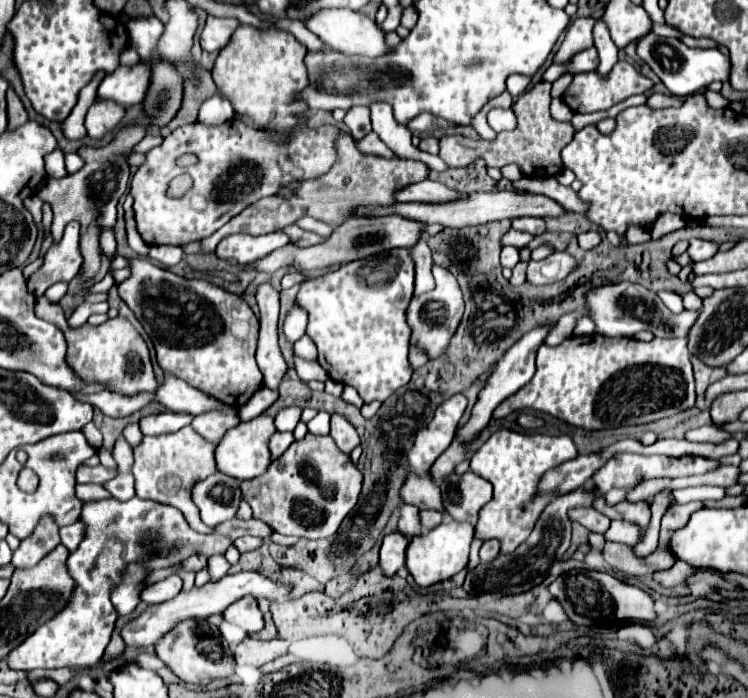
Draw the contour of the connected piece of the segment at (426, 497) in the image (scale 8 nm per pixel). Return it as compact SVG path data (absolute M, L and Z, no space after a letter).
M408 473L406 483L402 485L402 501L408 505L414 505L418 509L436 509L442 511L442 499L440 489L434 485L428 477L420 477L416 473Z

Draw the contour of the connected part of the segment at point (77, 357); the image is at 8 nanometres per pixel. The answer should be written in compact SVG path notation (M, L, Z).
M38 297L35 303L35 314L58 327L68 341L68 355L66 361L68 365L82 377L82 379L92 379L100 383L112 383L114 391L118 393L138 393L138 391L156 391L160 385L152 373L152 361L148 347L140 333L132 327L132 323L124 317L114 317L108 319L102 325L90 325L84 323L82 327L70 327L66 323L63 309L58 303L50 303L46 297Z

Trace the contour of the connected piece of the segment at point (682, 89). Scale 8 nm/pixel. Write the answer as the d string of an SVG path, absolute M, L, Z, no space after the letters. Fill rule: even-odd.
M646 33L636 43L636 55L650 65L650 69L662 79L672 95L688 97L704 91L712 81L726 81L730 75L730 59L718 49L690 49L680 39L658 37L656 33Z

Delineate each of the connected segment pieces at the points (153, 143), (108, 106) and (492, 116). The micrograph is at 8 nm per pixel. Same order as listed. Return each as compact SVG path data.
M146 135L140 143L133 148L133 153L146 153L150 149L160 145L163 138L160 136Z
M94 101L86 115L86 131L92 139L100 141L106 133L116 129L124 119L126 109L112 101Z
M494 107L488 113L488 125L500 133L500 131L508 131L516 127L516 115L512 109L502 109L502 107Z

